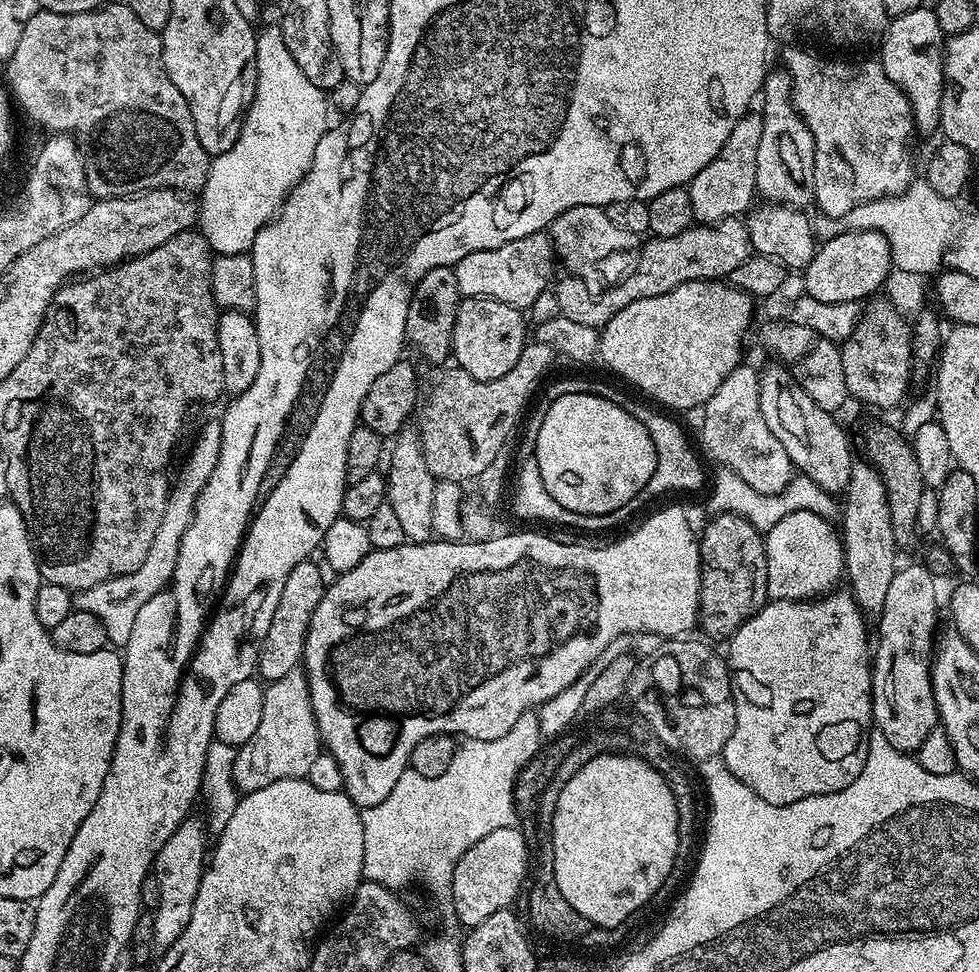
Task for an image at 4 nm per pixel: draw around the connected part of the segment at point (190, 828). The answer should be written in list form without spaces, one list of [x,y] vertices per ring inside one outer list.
[[[189,818],[177,826],[174,834],[166,838],[162,850],[156,852],[154,861],[154,875],[158,880],[159,900],[152,912],[154,918],[153,949],[163,950],[174,946],[186,930],[186,922],[190,922],[190,914],[194,914],[194,898],[198,898],[198,886],[204,877],[206,867],[206,853],[210,848],[210,840],[206,835],[206,828],[195,818]]]

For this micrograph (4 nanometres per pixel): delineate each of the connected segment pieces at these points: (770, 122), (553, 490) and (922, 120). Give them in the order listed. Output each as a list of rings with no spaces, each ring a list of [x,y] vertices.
[[[783,70],[769,71],[762,89],[762,139],[758,141],[757,193],[765,201],[807,209],[814,200],[814,137],[792,105],[792,79]]]
[[[594,393],[580,394],[562,394],[557,400],[545,409],[545,417],[542,418],[540,429],[536,431],[536,458],[538,468],[541,470],[543,482],[546,489],[549,490],[551,497],[555,501],[560,502],[568,511],[574,511],[584,515],[606,515],[611,511],[618,510],[619,507],[626,505],[632,498],[638,495],[639,491],[650,481],[650,476],[654,474],[655,468],[655,450],[652,435],[646,430],[646,426],[642,426],[642,422],[638,422],[638,418],[634,418],[625,410],[616,400],[607,400]]]
[[[922,6],[918,10],[910,10],[910,14],[902,14],[895,17],[886,29],[884,40],[884,56],[882,63],[886,78],[894,82],[906,94],[906,98],[912,107],[912,119],[917,133],[936,132],[940,126],[942,114],[942,94],[944,93],[944,45],[946,37],[944,31],[938,26],[938,18],[931,7]]]

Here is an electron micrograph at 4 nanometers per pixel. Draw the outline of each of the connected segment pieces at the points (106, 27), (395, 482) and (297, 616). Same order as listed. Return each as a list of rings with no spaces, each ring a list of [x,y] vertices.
[[[126,2],[107,4],[82,14],[58,14],[39,10],[25,23],[18,46],[15,47],[13,56],[6,62],[5,68],[8,69],[4,72],[5,78],[8,79],[4,79],[6,87],[11,93],[15,107],[21,113],[24,111],[24,116],[30,123],[45,128],[45,133],[65,133],[74,137],[83,155],[85,184],[93,197],[131,196],[138,192],[145,192],[147,188],[175,188],[176,191],[185,194],[199,193],[208,177],[210,157],[206,150],[202,150],[202,142],[198,142],[198,130],[194,130],[194,118],[190,114],[190,106],[186,106],[186,98],[182,98],[178,86],[170,82],[164,69],[164,61],[160,58],[162,54],[161,33],[146,30],[146,25],[136,17],[134,10],[130,10]]]
[[[404,430],[395,437],[390,451],[393,454],[386,471],[388,481],[388,499],[386,503],[394,506],[394,511],[402,525],[405,541],[413,544],[424,544],[433,539],[432,523],[434,522],[434,492],[436,477],[430,474],[426,458],[420,449],[420,442],[415,431]]]
[[[315,559],[298,562],[294,570],[286,574],[286,584],[282,586],[274,618],[270,618],[270,630],[266,630],[266,638],[260,643],[258,676],[261,681],[271,682],[283,678],[285,674],[290,674],[290,670],[301,667],[310,618],[314,618],[314,610],[318,610],[318,602],[322,602],[324,590]]]

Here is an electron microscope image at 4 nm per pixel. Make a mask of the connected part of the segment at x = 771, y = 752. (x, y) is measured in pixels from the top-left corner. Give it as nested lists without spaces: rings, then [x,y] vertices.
[[[832,590],[817,599],[808,600],[773,600],[769,599],[764,607],[759,608],[751,618],[743,624],[727,641],[726,659],[728,670],[732,673],[732,697],[736,707],[736,725],[734,734],[726,742],[722,753],[724,765],[758,798],[770,802],[774,806],[786,806],[794,802],[802,802],[802,798],[821,796],[842,790],[862,774],[862,766],[866,766],[868,738],[874,728],[872,719],[872,656],[870,655],[870,632],[864,629],[865,613],[851,591]]]

